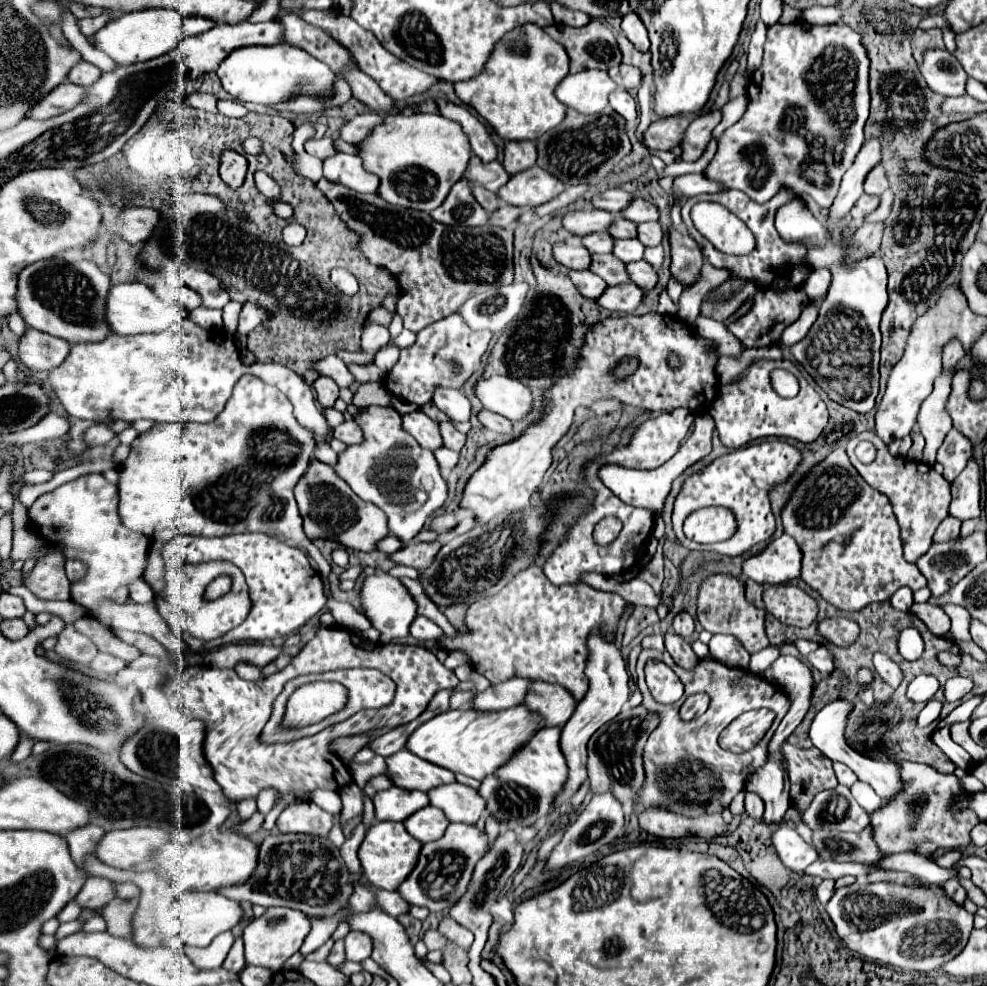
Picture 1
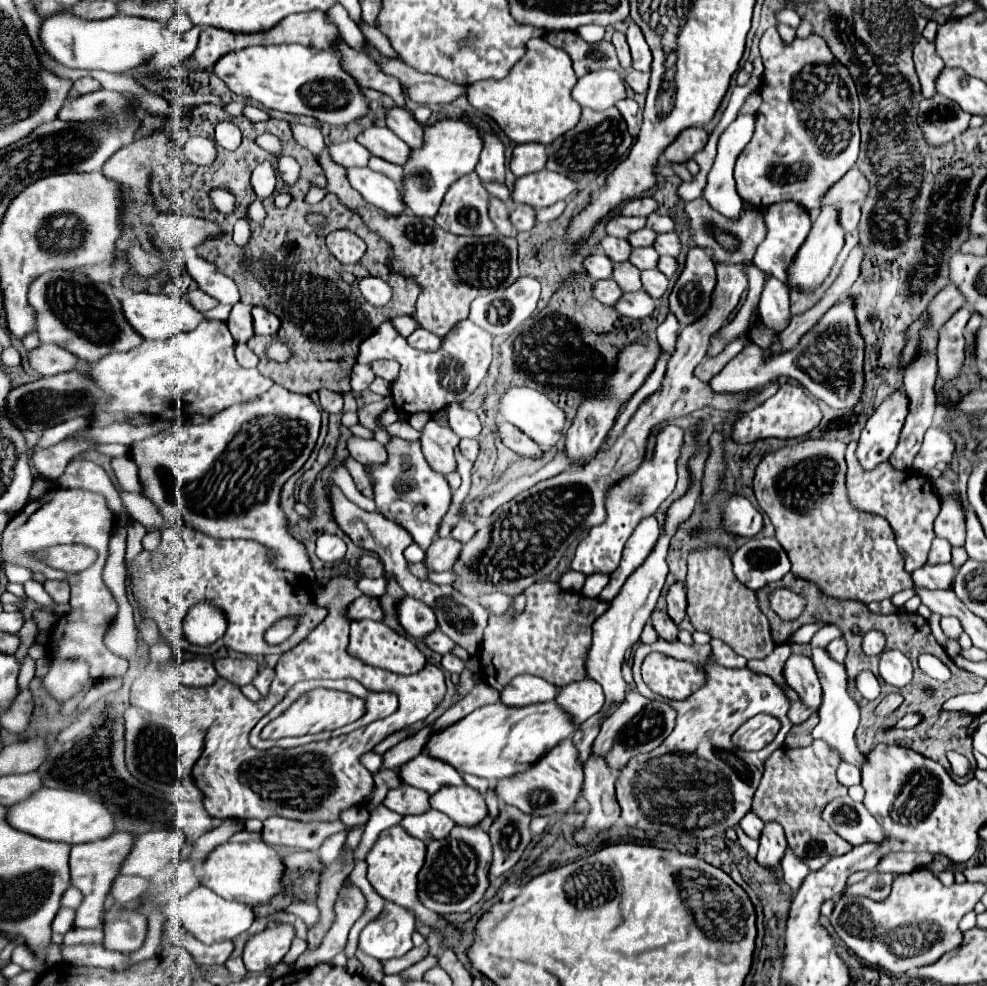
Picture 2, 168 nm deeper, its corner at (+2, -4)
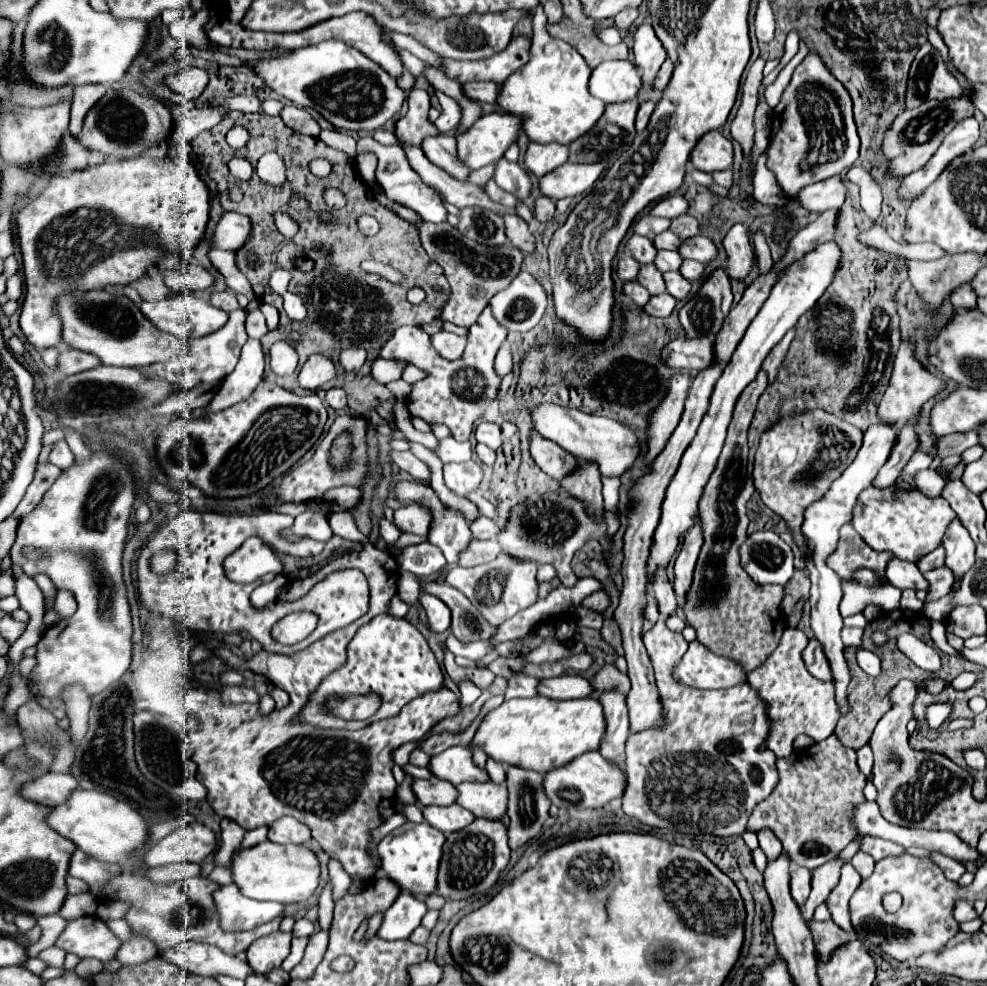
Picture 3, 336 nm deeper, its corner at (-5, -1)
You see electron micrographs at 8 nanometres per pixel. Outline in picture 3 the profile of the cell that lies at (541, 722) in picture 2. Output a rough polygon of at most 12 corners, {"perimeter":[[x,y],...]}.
{"perimeter":[[513,698],[469,750],[549,772],[597,750],[597,698]]}

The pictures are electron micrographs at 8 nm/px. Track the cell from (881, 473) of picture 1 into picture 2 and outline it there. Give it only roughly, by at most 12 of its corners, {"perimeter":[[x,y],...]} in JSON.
{"perimeter":[[846,451],[848,499],[888,519],[904,567],[926,563],[940,499],[930,481]]}

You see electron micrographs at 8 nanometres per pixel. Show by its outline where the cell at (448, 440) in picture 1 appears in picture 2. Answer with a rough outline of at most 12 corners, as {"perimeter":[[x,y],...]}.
{"perimeter":[[462,439],[460,449],[476,461],[480,453],[480,443],[476,439]]}

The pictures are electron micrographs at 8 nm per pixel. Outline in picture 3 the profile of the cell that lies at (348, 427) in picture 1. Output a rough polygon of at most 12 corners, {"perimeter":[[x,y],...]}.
{"perimeter":[[391,450],[399,470],[429,482],[429,468],[411,452]]}

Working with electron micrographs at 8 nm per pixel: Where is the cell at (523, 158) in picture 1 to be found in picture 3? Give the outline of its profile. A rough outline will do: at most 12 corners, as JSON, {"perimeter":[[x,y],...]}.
{"perimeter":[[531,142],[525,168],[537,178],[565,164],[567,146]]}

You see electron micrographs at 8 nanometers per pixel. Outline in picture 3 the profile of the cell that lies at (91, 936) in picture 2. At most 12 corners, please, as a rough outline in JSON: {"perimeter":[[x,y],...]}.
{"perimeter":[[97,916],[67,924],[57,944],[108,962],[121,941]]}

